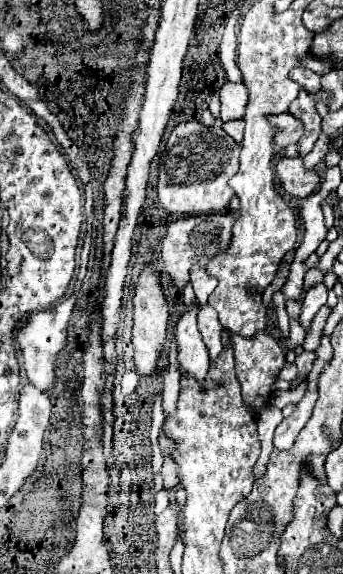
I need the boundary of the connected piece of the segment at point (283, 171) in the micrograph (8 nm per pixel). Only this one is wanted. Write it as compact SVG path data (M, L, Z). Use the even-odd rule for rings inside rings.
M300 157L280 159L276 163L276 177L280 181L280 187L296 199L308 197L320 183L318 173L316 171L306 171Z

